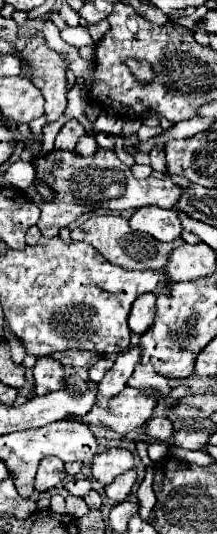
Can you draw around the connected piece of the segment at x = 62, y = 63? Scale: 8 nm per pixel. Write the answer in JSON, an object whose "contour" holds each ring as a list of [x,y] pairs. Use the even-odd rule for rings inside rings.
{"contour":[[[41,35],[27,41],[21,51],[21,65],[25,77],[39,87],[45,97],[45,117],[47,121],[57,121],[67,107],[67,83],[65,71],[69,61],[65,55],[49,49]]]}

